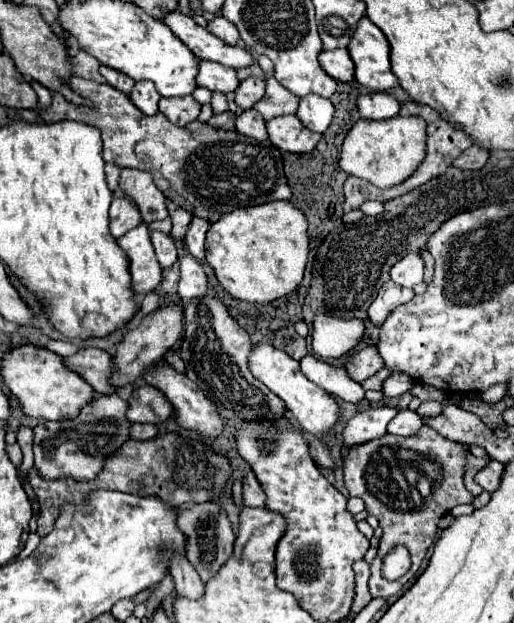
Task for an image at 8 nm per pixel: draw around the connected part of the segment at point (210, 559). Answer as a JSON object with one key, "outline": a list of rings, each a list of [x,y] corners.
{"outline":[[[205,502],[203,506],[185,508],[179,514],[179,528],[187,534],[187,552],[189,552],[187,560],[195,566],[201,580],[209,582],[233,554],[235,534],[231,532],[231,524],[225,510],[215,502]]]}

